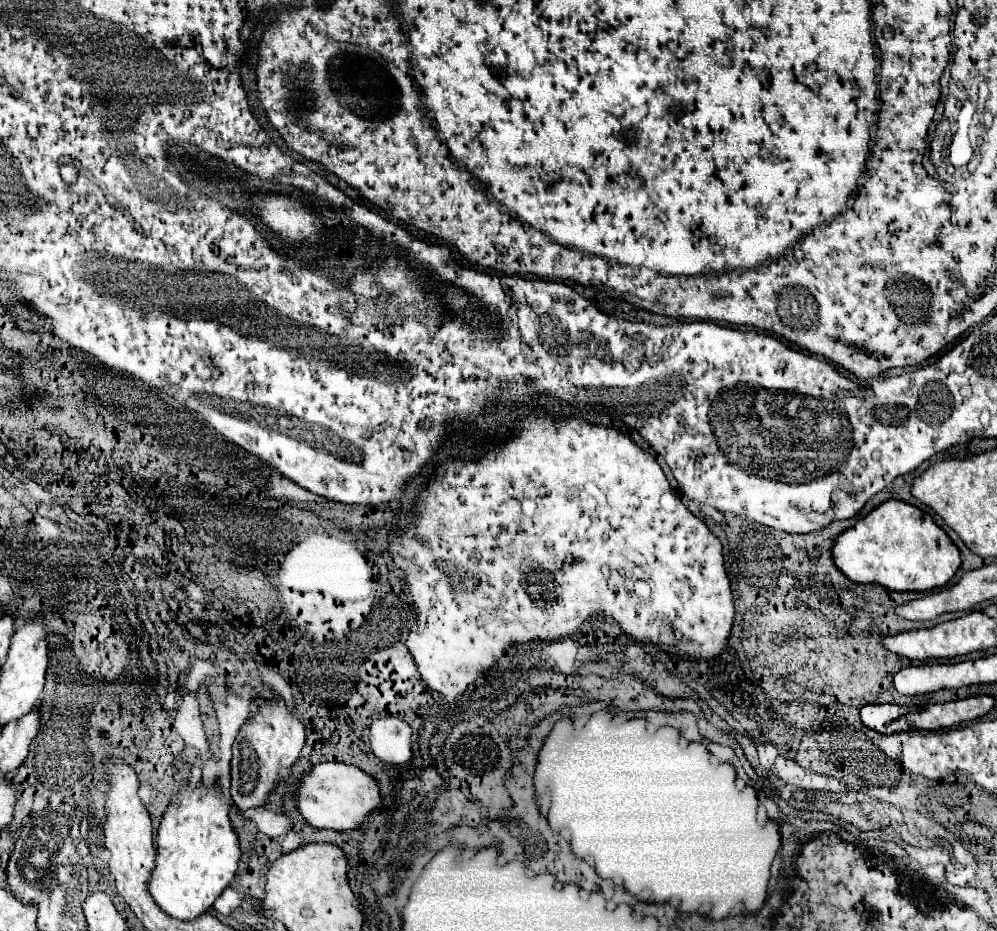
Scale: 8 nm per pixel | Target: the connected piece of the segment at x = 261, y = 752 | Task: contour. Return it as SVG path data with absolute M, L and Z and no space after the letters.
M256 700L258 714L242 726L232 746L232 786L230 794L234 806L244 812L248 808L260 808L268 804L270 792L276 788L280 770L288 770L296 764L300 750L304 748L304 726L286 708L284 700Z

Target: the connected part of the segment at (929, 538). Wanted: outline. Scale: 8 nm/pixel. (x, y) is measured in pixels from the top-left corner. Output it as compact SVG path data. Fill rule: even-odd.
M888 500L848 528L832 548L842 574L860 584L880 584L896 592L926 592L946 586L958 572L960 550L930 514L902 500Z

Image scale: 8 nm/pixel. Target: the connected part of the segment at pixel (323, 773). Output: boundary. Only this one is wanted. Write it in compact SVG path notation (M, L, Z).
M324 762L312 766L308 776L302 778L302 784L296 792L296 806L314 828L328 830L358 830L368 814L382 806L382 796L378 782L368 772L348 766L342 762Z

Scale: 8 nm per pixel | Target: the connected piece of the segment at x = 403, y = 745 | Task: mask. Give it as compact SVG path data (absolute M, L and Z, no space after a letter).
M406 722L376 724L370 732L372 752L388 764L408 764L412 760L412 728Z

